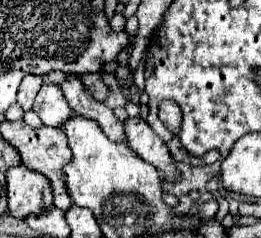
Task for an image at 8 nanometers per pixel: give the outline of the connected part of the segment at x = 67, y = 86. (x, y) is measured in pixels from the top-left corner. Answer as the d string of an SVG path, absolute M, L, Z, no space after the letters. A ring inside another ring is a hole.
M68 74L66 80L60 84L60 88L76 114L96 120L110 140L124 142L122 122L114 116L114 112L106 104L94 100L94 96L88 92L88 88L82 84L82 80L78 76Z

